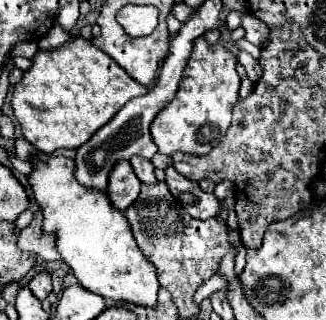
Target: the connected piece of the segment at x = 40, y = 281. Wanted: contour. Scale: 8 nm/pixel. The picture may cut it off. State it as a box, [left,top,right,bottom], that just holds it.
[27,273,51,301]

